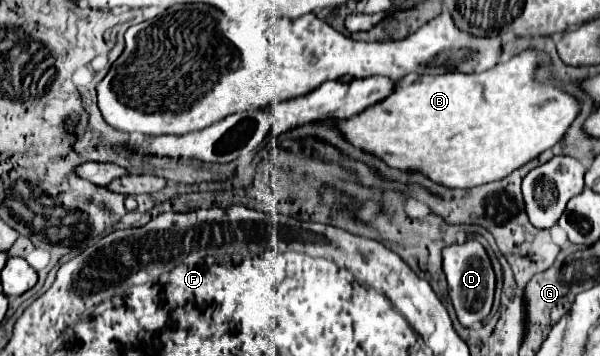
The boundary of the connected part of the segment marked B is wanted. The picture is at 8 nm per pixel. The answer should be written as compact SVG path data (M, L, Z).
M530 49L484 73L444 73L434 77L412 73L394 83L390 97L346 121L338 121L336 127L350 145L382 159L388 167L422 173L444 187L470 189L498 181L558 143L580 111L580 103L572 95L550 85L550 81L534 83L534 71L540 63L548 63L548 55Z

